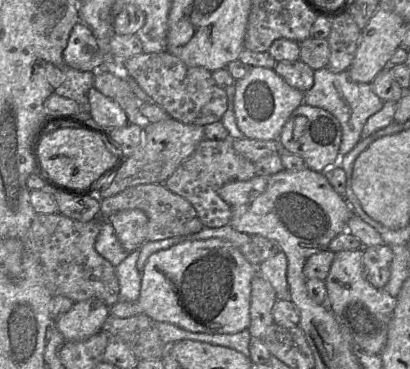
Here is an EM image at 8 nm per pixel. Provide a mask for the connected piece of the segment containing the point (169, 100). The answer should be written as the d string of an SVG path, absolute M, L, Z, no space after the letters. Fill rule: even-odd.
M167 51L139 54L123 62L128 79L134 80L162 107L169 117L190 125L206 126L220 122L227 110L227 93L212 78L210 71L202 67L190 67Z

